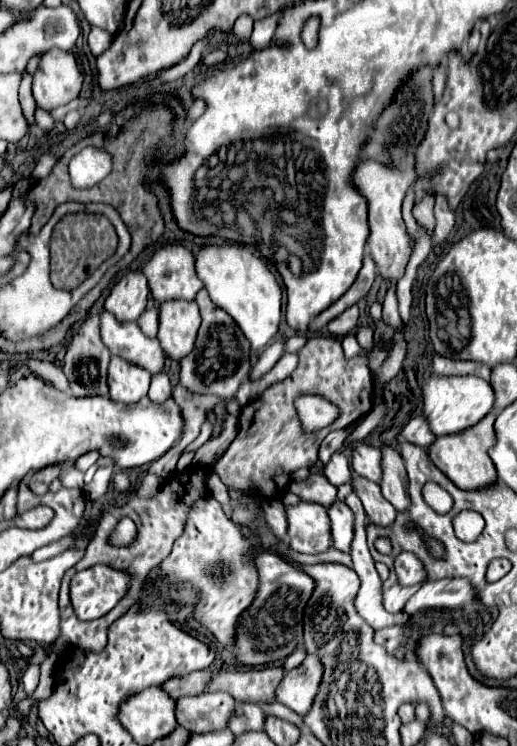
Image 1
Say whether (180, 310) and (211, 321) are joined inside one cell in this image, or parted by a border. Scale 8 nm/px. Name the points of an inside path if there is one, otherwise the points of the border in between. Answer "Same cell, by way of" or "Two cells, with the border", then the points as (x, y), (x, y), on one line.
Two cells, with the border (180, 359), (184, 355), (190, 354), (190, 351), (194, 348), (197, 332), (201, 325), (201, 315), (195, 300)

